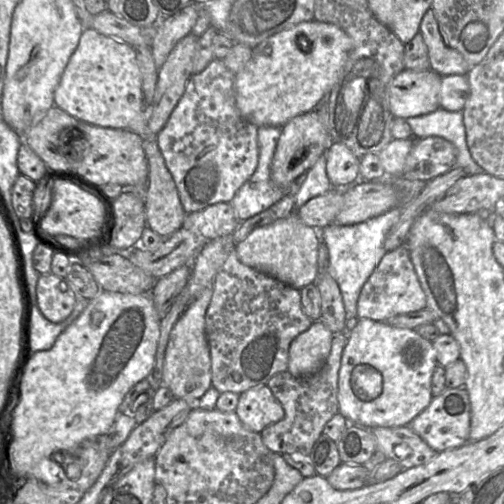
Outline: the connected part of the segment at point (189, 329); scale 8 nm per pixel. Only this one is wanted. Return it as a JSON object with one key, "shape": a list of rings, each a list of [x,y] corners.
{"shape":[[[213,286],[205,288],[181,314],[173,326],[165,350],[162,386],[166,386],[174,399],[195,405],[212,386],[211,359],[205,331],[205,315],[213,294]]]}

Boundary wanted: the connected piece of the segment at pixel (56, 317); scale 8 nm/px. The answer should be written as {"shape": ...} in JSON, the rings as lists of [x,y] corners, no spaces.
{"shape":[[[51,272],[39,275],[36,297],[41,314],[52,323],[64,321],[73,311],[77,301],[77,295],[67,278]]]}

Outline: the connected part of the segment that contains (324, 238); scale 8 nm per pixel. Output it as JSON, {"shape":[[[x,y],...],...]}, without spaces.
{"shape":[[[386,176],[383,177],[381,180],[374,180],[374,181],[388,181],[396,190],[399,204],[396,207],[393,207],[392,209],[388,210],[387,212],[378,215],[376,217],[370,218],[364,222],[358,223],[358,224],[352,224],[352,225],[336,225],[331,224],[322,230],[319,230],[321,242],[325,243],[328,252],[329,252],[329,266],[328,266],[328,272],[332,275],[332,277],[337,282],[342,299],[343,304],[346,312],[346,318],[357,318],[357,301],[360,294],[360,291],[364,285],[364,283],[367,281],[369,276],[372,274],[378,263],[380,262],[381,258],[385,254],[384,249],[384,240],[391,229],[391,227],[397,222],[399,219],[404,204],[409,203],[412,201],[419,192],[423,189],[424,185],[427,181],[421,181],[421,180],[407,180],[403,178],[402,176]]]}

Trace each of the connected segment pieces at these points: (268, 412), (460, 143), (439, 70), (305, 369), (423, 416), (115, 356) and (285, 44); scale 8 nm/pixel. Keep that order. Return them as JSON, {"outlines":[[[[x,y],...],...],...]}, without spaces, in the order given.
{"outlines":[[[[268,385],[257,386],[240,394],[235,413],[247,429],[259,434],[282,420],[285,414]]],[[[438,108],[429,114],[409,117],[405,120],[412,130],[413,139],[437,136],[451,142],[456,149],[454,167],[462,168],[467,175],[484,172],[473,160],[468,149],[462,112]]],[[[430,8],[424,14],[419,31],[428,48],[430,70],[442,77],[448,75],[467,76],[471,67],[458,51],[452,49],[445,43],[433,9]]],[[[314,321],[290,344],[288,372],[295,378],[316,374],[329,356],[333,336],[322,321]]],[[[465,387],[448,388],[436,397],[408,425],[437,453],[457,448],[469,441],[471,405]]],[[[100,291],[95,298],[89,301],[89,304],[78,318],[57,337],[51,349],[47,351],[33,352],[33,356],[26,366],[21,382],[21,401],[15,408],[12,419],[12,442],[9,450],[9,460],[11,470],[15,475],[21,480],[35,478],[46,485],[68,482],[66,472],[63,466],[54,459],[54,454],[58,451],[66,451],[67,453],[73,454],[75,450],[79,448],[84,439],[107,434],[109,432],[119,413],[119,406],[126,393],[138,382],[147,378],[154,367],[160,335],[160,321],[161,318],[154,307],[151,292],[134,295]]],[[[314,19],[263,40],[253,48],[245,66],[234,74],[235,102],[240,115],[258,128],[282,127],[293,117],[314,110],[338,82],[352,47],[351,38],[340,27]]]]}

